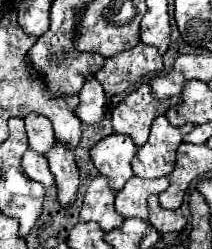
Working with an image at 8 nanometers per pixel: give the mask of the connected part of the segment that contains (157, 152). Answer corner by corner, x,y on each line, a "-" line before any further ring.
156,117
150,129
150,137
138,155
132,159
132,169
142,179
166,177
176,167
176,149
184,135
190,133
194,125
172,127
166,117

